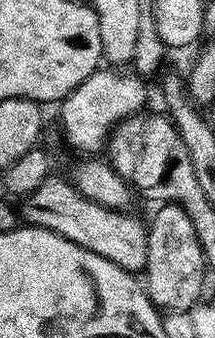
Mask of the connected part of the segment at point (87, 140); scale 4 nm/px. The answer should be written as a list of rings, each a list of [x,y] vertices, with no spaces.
[[[101,68],[82,80],[82,84],[67,94],[58,106],[60,126],[64,129],[69,148],[77,150],[80,156],[99,155],[105,149],[108,135],[121,120],[145,109],[143,85],[145,83],[135,73],[120,68]]]

